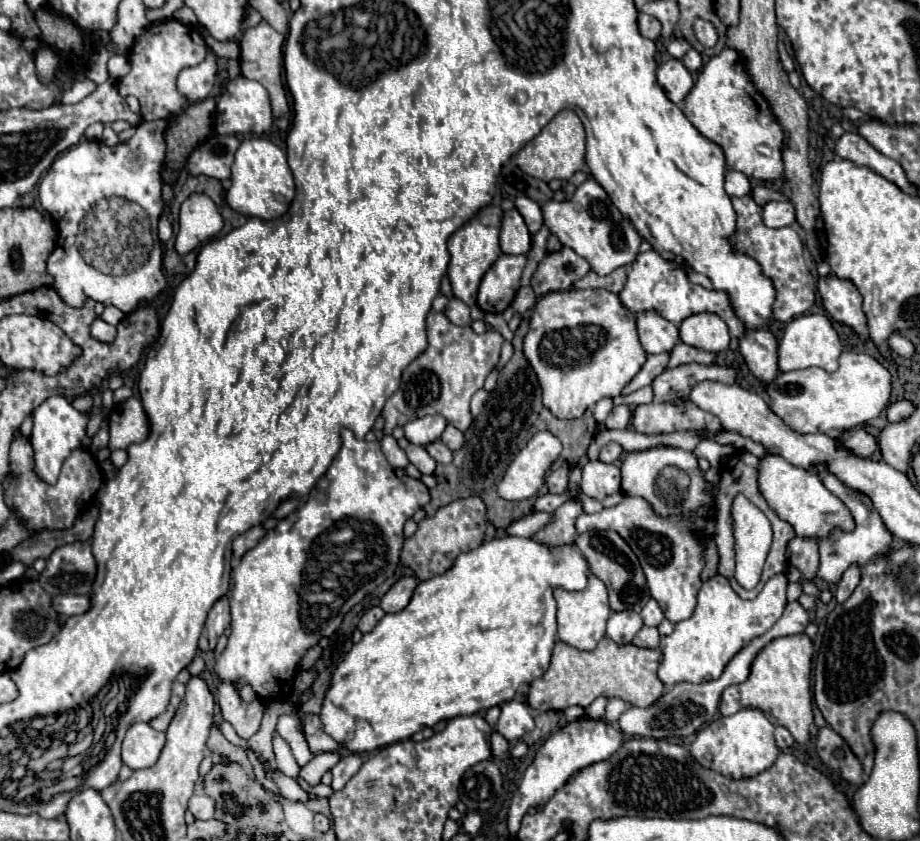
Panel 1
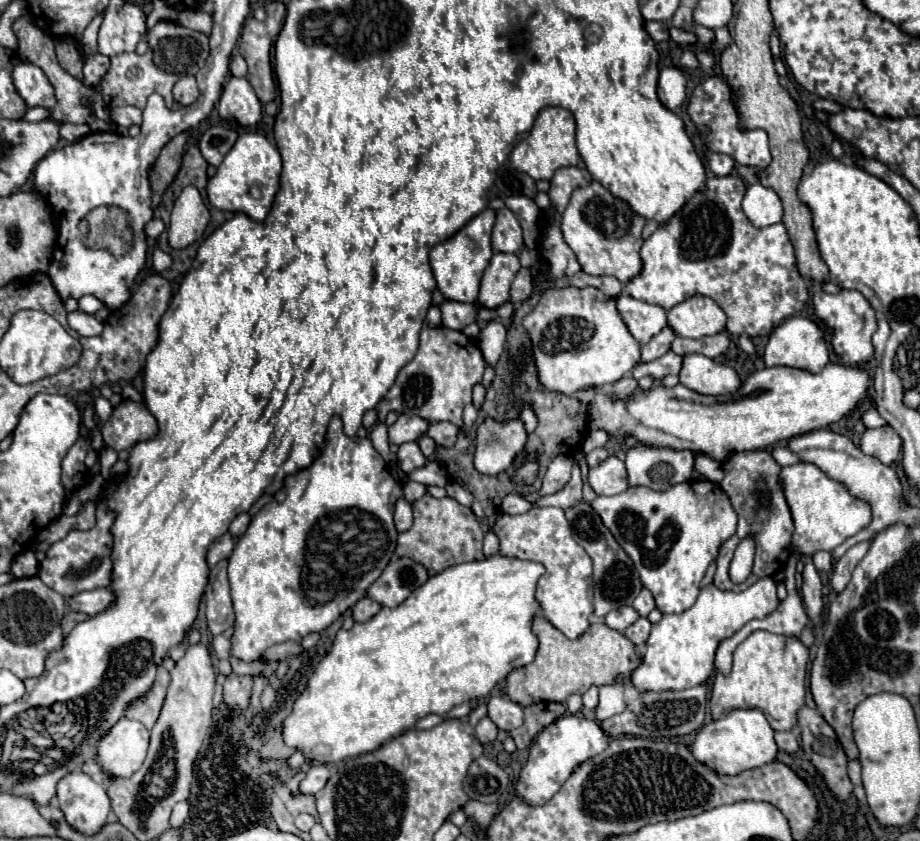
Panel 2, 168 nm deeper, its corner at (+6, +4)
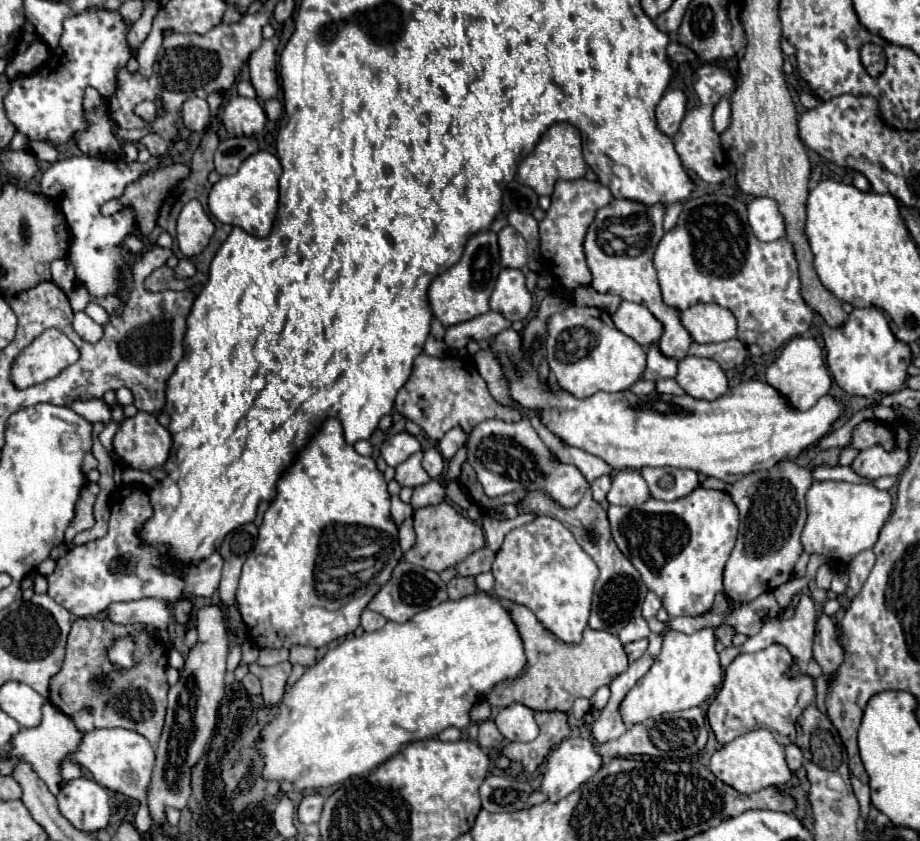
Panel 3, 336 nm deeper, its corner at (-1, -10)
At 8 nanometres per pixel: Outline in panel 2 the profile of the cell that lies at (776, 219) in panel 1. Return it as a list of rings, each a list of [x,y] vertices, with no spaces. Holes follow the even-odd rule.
[[[760,182],[752,184],[742,200],[742,210],[748,220],[758,226],[766,228],[772,224],[782,222],[782,202],[772,188],[762,186]]]

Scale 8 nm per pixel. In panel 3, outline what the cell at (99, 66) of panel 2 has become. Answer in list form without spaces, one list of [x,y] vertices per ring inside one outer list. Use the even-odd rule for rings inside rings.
[[[85,10],[73,18],[67,18],[63,28],[65,32],[59,48],[51,52],[47,64],[31,76],[17,76],[11,82],[9,94],[5,96],[9,120],[15,124],[17,132],[29,136],[31,140],[49,140],[53,144],[71,140],[77,130],[87,126],[81,104],[85,88],[93,86],[105,100],[109,100],[117,88],[117,66],[125,66],[131,58],[125,42],[127,24],[119,12]]]

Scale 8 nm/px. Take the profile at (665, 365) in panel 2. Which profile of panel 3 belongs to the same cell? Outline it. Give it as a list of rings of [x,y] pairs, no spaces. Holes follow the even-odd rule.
[[[657,346],[647,348],[647,370],[643,378],[659,380],[659,378],[675,378],[677,374],[677,360],[659,354]]]

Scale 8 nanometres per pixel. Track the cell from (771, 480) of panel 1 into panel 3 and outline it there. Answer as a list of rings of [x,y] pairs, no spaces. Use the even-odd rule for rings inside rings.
[[[813,482],[807,492],[807,524],[801,534],[801,544],[807,554],[819,554],[833,562],[851,562],[855,554],[875,546],[885,518],[891,514],[893,500],[889,492],[877,490],[871,484],[849,482]]]

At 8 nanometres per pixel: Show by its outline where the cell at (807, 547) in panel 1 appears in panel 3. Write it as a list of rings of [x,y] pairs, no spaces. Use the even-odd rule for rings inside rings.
[[[821,612],[817,618],[813,638],[813,658],[819,662],[827,678],[831,678],[843,662],[843,648],[837,640],[837,626],[825,612]]]

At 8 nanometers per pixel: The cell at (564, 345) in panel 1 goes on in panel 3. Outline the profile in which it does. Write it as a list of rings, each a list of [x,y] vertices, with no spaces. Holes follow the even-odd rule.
[[[567,306],[547,322],[547,362],[563,390],[575,398],[587,398],[599,390],[629,390],[643,376],[645,350],[633,338],[617,330],[605,310]]]

